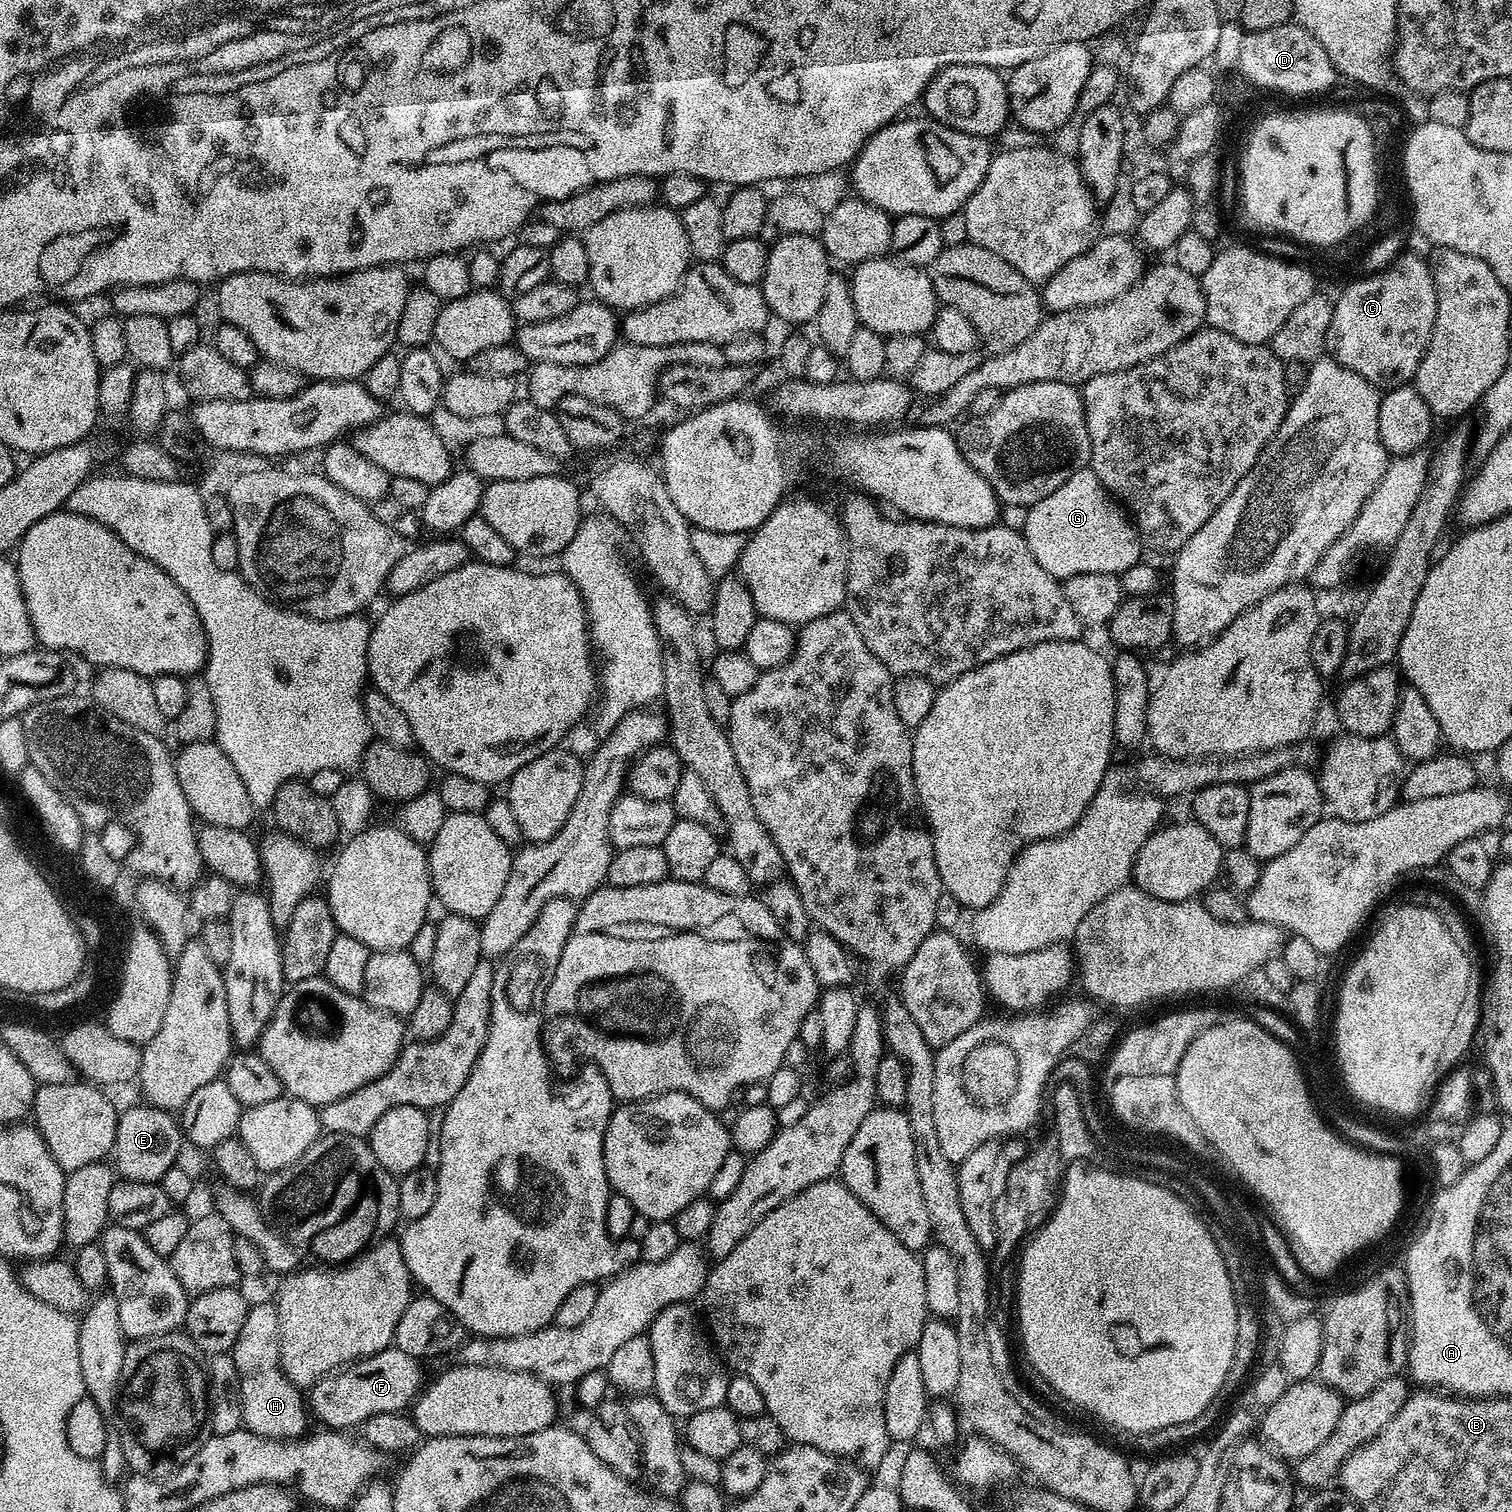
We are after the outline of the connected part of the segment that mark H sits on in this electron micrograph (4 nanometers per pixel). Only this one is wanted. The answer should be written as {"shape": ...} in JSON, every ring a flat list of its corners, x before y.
{"shape":[[253,1303,246,1314,246,1322,242,1322,242,1330,238,1334,238,1342,233,1346,230,1355,234,1358,234,1366,238,1366,238,1378,242,1386,243,1427,249,1432,265,1436,271,1440,295,1440,307,1433,310,1412,301,1389,288,1381,288,1376,280,1368,280,1331,278,1330,278,1310,275,1303]]}

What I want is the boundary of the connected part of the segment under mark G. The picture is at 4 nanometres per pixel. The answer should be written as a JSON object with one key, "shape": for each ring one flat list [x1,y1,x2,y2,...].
{"shape":[[1091,467,1078,470,1054,490,1054,494,1046,494,1038,503,1027,509,1028,517,1024,520,1022,531,1024,540,1030,546,1034,558,1038,558,1038,566,1057,578,1067,578,1074,574,1098,574,1114,572,1121,574,1135,564,1141,563,1140,548,1142,541,1135,523,1129,513,1114,499,1112,493,1102,486,1102,482,1093,474]]}

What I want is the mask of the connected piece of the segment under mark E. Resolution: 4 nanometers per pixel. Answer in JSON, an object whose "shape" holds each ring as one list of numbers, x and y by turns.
{"shape":[[139,1102,119,1113,116,1121,116,1147,114,1168,123,1179,134,1182,160,1182,171,1167,176,1166,182,1143,182,1129,171,1111,153,1108,151,1104]]}

